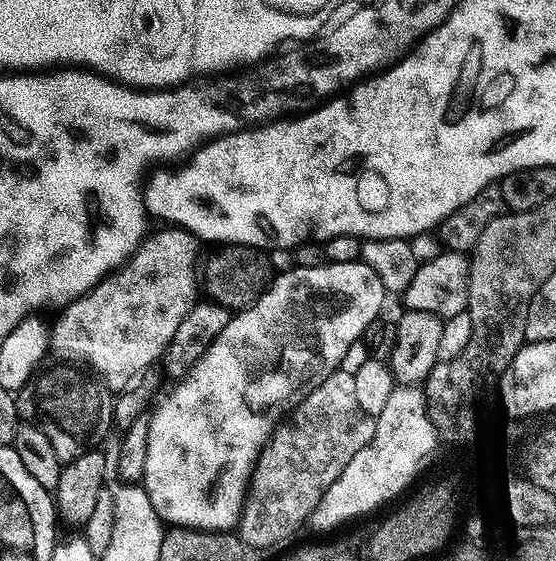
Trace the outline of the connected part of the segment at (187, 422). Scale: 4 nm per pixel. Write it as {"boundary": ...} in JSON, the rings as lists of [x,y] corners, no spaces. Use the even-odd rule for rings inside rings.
{"boundary":[[[363,261],[357,263],[325,262],[320,267],[300,267],[295,265],[290,271],[275,274],[270,280],[270,286],[263,291],[262,296],[251,307],[241,308],[224,329],[220,329],[217,338],[208,345],[208,349],[193,364],[185,375],[177,380],[178,383],[166,396],[153,404],[148,415],[148,441],[146,442],[146,456],[144,457],[144,473],[140,483],[146,488],[148,497],[152,501],[152,509],[161,517],[163,524],[175,527],[191,527],[197,531],[225,531],[237,528],[242,518],[242,506],[246,503],[246,491],[250,486],[250,476],[254,474],[254,466],[258,457],[266,450],[266,444],[278,424],[283,422],[284,415],[278,407],[296,405],[310,395],[310,389],[319,387],[332,372],[339,370],[344,361],[344,353],[352,349],[354,343],[365,336],[366,330],[383,314],[382,306],[388,299],[388,292],[380,283],[379,277],[368,264]]]}

